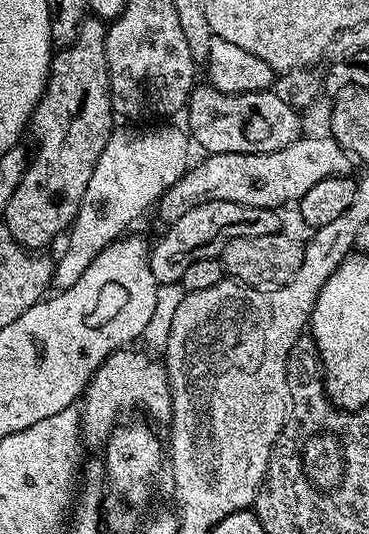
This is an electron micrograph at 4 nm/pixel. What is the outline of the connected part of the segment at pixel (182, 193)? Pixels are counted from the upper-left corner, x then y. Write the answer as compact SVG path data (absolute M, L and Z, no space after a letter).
M301 136L293 144L289 144L289 148L281 148L272 154L238 154L237 152L229 152L228 154L207 154L204 162L197 161L188 168L180 179L176 181L167 191L164 192L162 198L157 203L157 211L159 210L159 218L163 224L170 224L181 220L181 216L185 216L185 212L189 212L189 208L197 208L197 204L205 204L213 200L229 200L237 204L249 204L257 208L279 208L282 202L298 203L301 196L305 196L305 192L309 192L309 188L313 188L313 184L321 184L321 180L326 178L341 178L352 173L351 162L352 155L346 154L330 136L324 138L307 138Z

